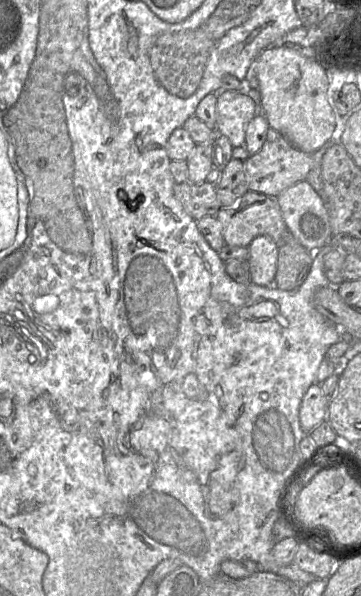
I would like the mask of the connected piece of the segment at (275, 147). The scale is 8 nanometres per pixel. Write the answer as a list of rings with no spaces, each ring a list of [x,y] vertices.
[[[271,127],[267,131],[262,148],[244,161],[244,171],[249,190],[270,197],[277,197],[285,189],[306,180],[311,167],[312,154],[296,148]]]

